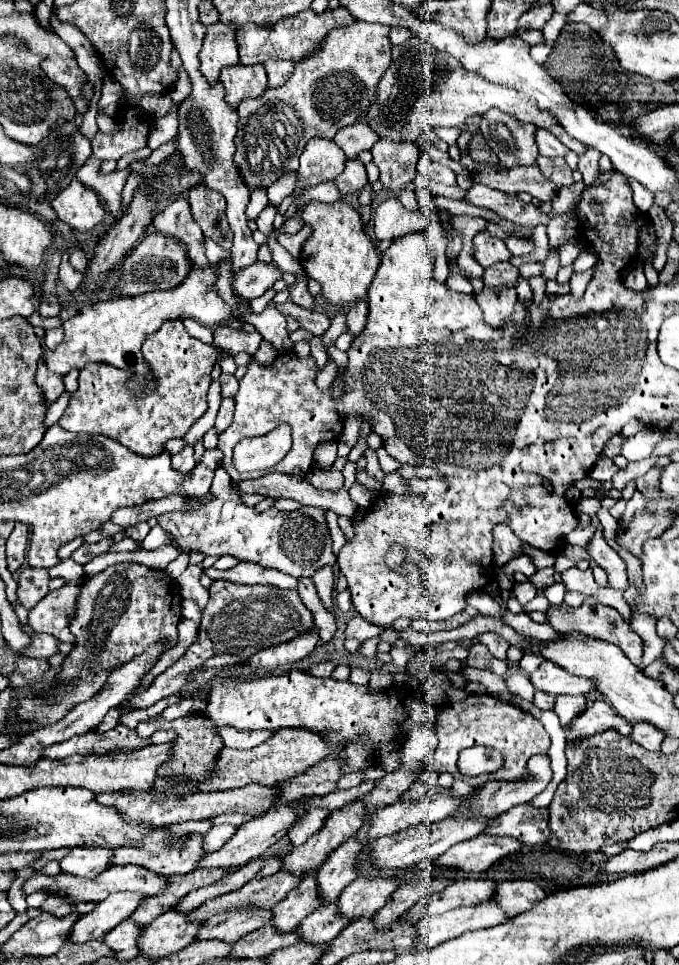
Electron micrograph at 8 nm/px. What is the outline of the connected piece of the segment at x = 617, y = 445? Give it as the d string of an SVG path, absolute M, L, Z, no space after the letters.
M617 434L617 436L613 436L609 442L607 442L607 446L605 446L605 450L603 450L603 454L607 454L609 458L613 458L613 456L617 456L619 452L621 452L621 448L623 448L623 442L625 442L627 438L625 436L621 436L621 434Z

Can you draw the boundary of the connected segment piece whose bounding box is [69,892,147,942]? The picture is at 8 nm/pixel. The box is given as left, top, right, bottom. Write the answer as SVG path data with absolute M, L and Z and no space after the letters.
M135 892L133 894L113 894L113 896L105 898L89 914L83 914L77 920L69 940L85 942L85 940L93 940L93 938L103 938L117 924L127 920L145 898L147 896L135 894Z

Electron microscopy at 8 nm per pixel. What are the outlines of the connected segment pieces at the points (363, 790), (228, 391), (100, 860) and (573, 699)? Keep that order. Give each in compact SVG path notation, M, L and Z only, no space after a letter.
M365 780L361 786L357 788L349 788L349 790L337 790L337 792L331 792L327 796L323 796L321 800L315 800L311 802L313 806L321 806L321 808L327 808L327 810L333 810L333 808L341 808L345 802L353 802L365 794L369 794L371 790L375 788L375 782L373 780Z
M221 374L219 382L221 382L221 394L223 394L223 396L235 396L239 380L237 380L233 374Z
M73 848L61 860L61 872L71 876L93 878L111 868L111 860L115 856L115 848Z
M557 696L553 712L559 716L563 728L567 728L587 706L587 696Z

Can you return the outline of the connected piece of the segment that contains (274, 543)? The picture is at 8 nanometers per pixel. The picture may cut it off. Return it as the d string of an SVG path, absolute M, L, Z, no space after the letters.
M223 468L215 470L211 494L215 496L215 500L205 506L195 506L191 514L169 512L157 516L159 526L163 526L163 530L175 538L179 550L199 550L211 556L231 554L243 562L277 568L295 578L313 576L321 566L335 564L331 534L325 524L319 524L313 518L299 514L299 510L279 512L271 508L265 512L257 512L255 508L245 506L241 496L231 488L231 478Z

